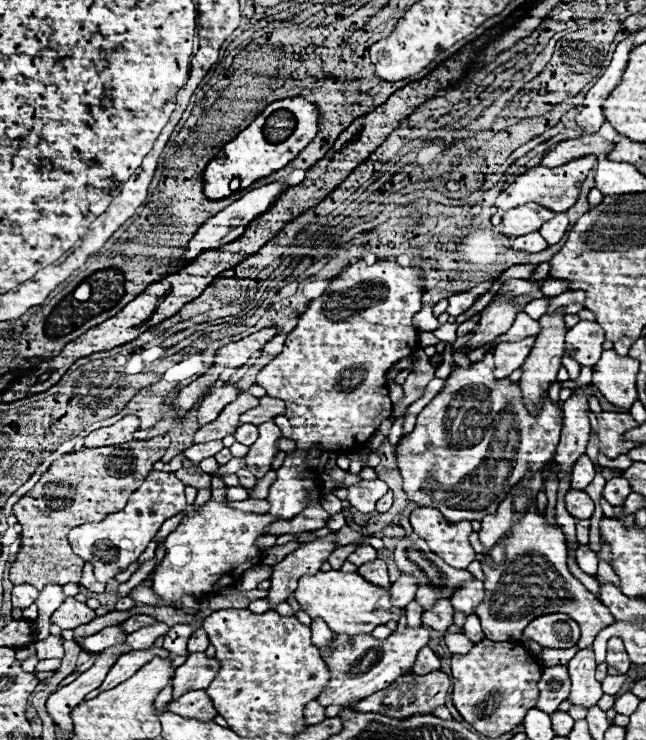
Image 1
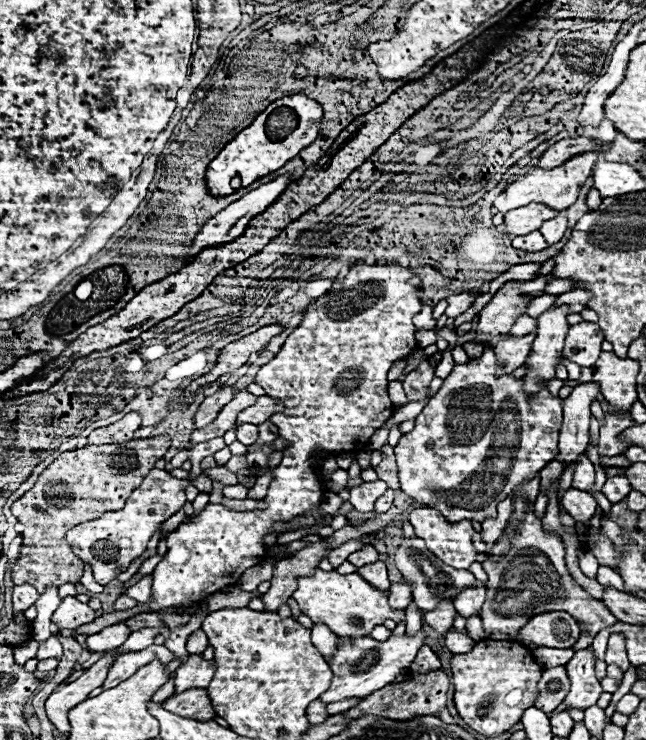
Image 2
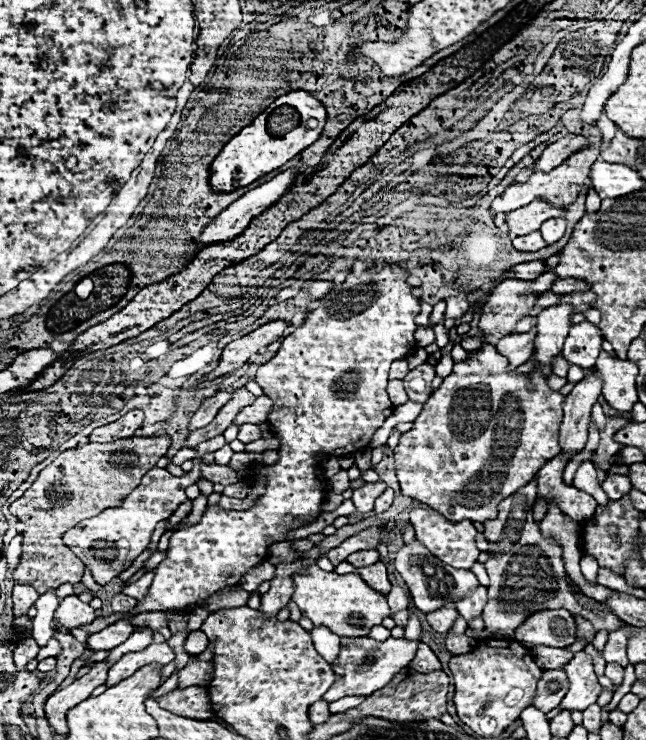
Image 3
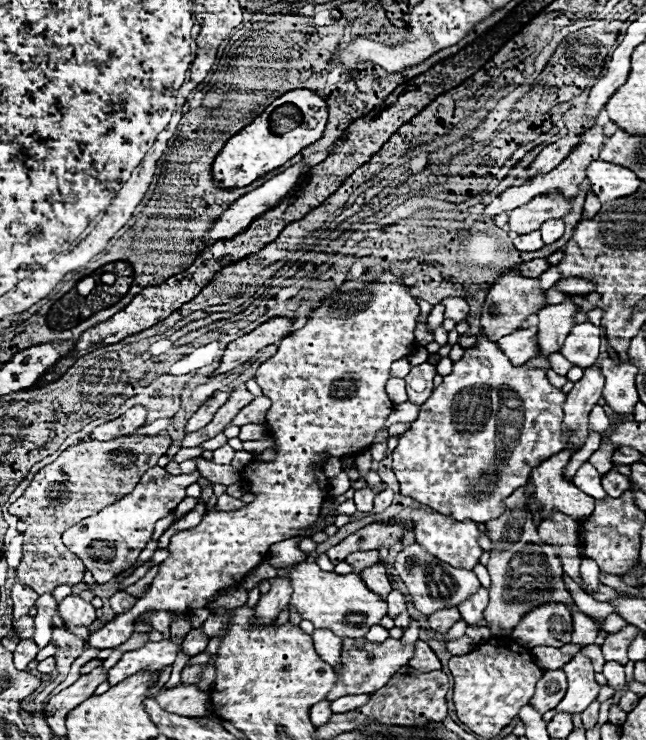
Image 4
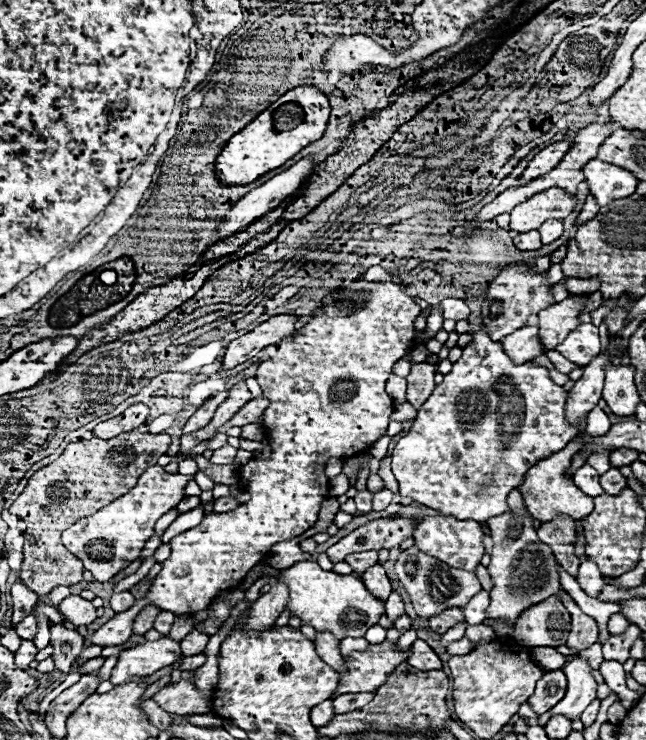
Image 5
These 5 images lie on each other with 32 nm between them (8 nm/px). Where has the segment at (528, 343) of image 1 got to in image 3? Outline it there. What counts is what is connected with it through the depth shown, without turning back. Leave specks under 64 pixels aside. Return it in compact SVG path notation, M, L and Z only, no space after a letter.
M536 328L522 334L508 334L506 338L498 340L496 348L502 356L508 358L510 368L518 368L534 356L534 338L536 338Z

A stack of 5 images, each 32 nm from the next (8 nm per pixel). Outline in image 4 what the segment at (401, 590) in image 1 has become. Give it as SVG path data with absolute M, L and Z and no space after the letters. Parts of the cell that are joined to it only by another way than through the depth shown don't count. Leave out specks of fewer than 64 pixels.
M394 588L388 598L386 598L386 604L388 604L388 616L390 618L396 618L400 612L406 610L406 600L402 596L402 592L398 588Z

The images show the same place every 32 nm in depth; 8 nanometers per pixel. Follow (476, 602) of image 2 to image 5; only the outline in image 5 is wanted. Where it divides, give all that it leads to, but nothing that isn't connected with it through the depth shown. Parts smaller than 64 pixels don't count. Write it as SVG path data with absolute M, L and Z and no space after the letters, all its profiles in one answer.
M480 590L462 610L464 610L464 616L466 616L466 622L468 624L484 624L486 622L486 608L490 604L490 596Z

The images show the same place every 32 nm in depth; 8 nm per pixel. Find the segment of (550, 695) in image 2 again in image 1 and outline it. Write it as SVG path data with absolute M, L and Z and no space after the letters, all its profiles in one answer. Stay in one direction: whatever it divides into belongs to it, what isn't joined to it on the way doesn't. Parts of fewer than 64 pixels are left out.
M564 664L550 666L542 670L542 678L538 682L540 696L536 702L536 708L546 710L546 714L552 714L558 710L558 706L568 698L570 694L570 678Z

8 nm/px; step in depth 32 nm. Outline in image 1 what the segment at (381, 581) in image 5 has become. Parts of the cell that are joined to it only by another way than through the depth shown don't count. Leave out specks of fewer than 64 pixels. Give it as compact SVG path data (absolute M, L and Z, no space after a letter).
M374 560L374 562L368 562L368 564L362 564L358 568L358 574L362 574L370 584L374 586L382 586L382 588L388 588L390 586L390 580L388 580L388 572L386 572L386 562L384 560Z

